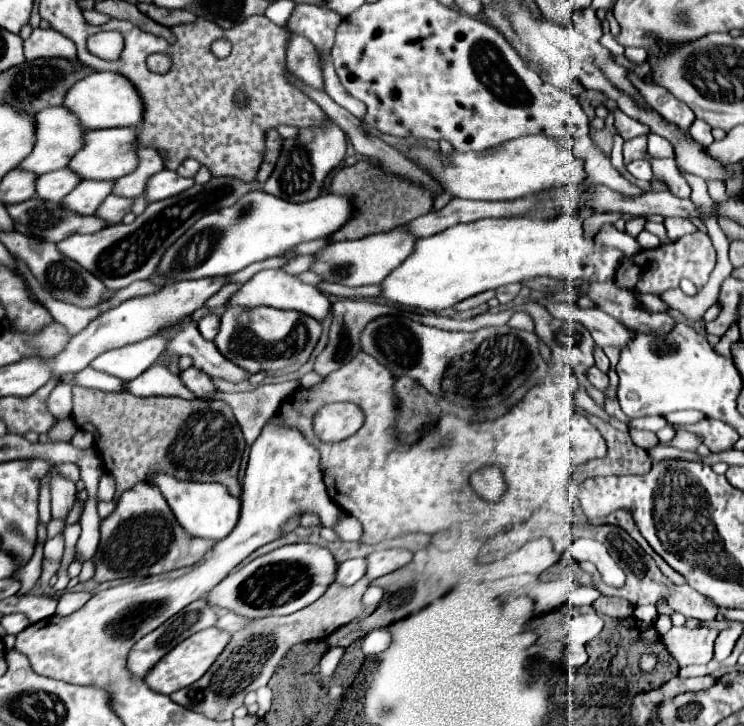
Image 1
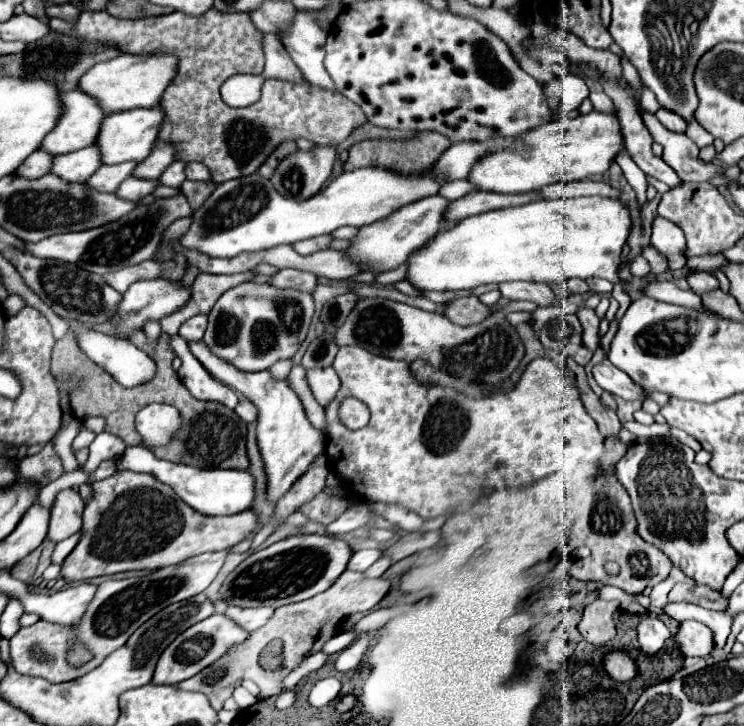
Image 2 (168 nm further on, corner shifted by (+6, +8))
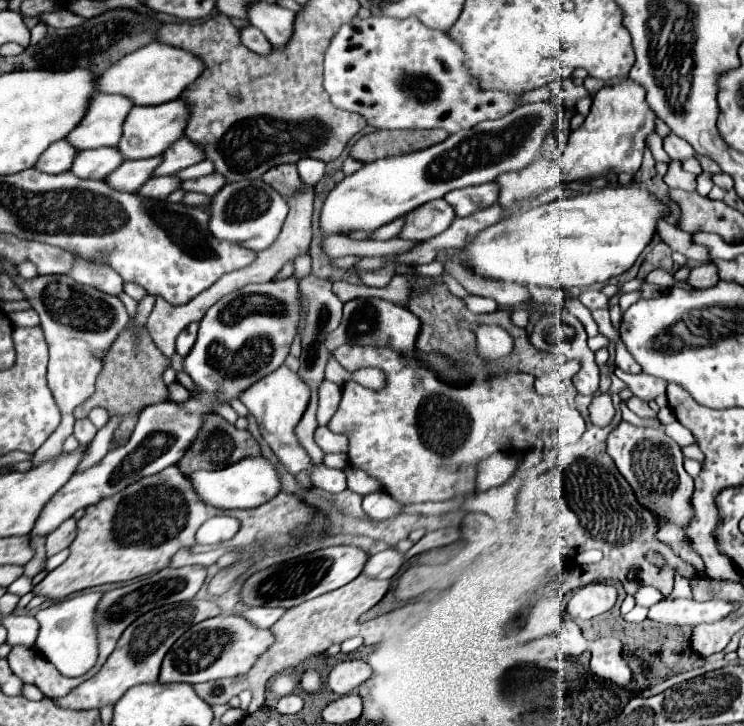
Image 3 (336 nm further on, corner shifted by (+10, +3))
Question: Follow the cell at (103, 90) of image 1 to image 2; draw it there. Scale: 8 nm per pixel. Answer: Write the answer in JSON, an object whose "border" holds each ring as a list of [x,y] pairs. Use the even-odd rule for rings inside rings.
{"border":[[[119,54],[113,60],[95,64],[93,68],[89,68],[89,72],[85,72],[85,76],[81,76],[79,80],[79,90],[93,96],[99,104],[101,110],[109,116],[121,110],[133,110],[133,108],[155,108],[161,100],[163,90],[167,88],[167,84],[173,80],[173,74],[177,70],[177,58],[175,56],[129,56],[129,54]]]}

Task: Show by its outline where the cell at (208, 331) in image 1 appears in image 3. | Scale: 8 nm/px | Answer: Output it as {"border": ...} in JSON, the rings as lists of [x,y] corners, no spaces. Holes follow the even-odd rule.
{"border":[[[191,323],[187,329],[183,329],[181,331],[181,335],[177,337],[177,353],[181,355],[181,357],[185,357],[189,351],[191,351],[191,347],[193,347],[193,343],[195,343],[195,339],[197,339],[197,329],[199,329],[199,325],[197,323]]]}

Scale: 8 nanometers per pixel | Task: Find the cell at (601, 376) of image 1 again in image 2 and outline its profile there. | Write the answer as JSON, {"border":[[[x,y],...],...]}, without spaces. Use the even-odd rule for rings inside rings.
{"border":[[[603,360],[593,366],[593,378],[603,390],[611,392],[617,404],[616,413],[619,420],[623,418],[623,412],[631,412],[631,418],[627,420],[632,420],[634,412],[641,409],[643,403],[643,394],[633,384],[633,380],[625,372],[617,370],[609,360]]]}

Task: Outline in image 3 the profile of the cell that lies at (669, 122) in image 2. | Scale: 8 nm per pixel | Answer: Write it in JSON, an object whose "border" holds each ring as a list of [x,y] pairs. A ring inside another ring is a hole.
{"border":[[[673,133],[663,141],[663,147],[665,147],[665,151],[669,153],[669,157],[675,159],[675,161],[685,161],[685,159],[697,157],[697,153],[693,151],[693,147],[691,147],[687,141],[677,139]]]}

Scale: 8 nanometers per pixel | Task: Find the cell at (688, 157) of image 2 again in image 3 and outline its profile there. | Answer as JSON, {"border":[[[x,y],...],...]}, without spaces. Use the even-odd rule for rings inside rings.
{"border":[[[671,161],[671,165],[669,165],[669,171],[667,171],[667,175],[665,175],[665,183],[671,187],[671,189],[683,189],[683,191],[695,191],[695,185],[697,185],[697,181],[695,181],[697,177],[693,175],[693,173],[685,173],[683,169],[681,169],[681,163],[679,161]]]}

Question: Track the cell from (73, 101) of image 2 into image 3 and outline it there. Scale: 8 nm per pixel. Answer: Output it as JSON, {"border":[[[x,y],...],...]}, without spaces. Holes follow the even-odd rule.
{"border":[[[97,93],[91,99],[85,119],[67,135],[73,147],[97,149],[97,147],[115,147],[123,135],[123,121],[129,115],[133,101],[123,95],[105,95]]]}

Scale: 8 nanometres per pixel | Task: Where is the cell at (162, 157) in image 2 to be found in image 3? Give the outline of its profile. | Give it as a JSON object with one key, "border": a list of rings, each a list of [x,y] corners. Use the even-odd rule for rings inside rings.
{"border":[[[181,137],[177,143],[173,143],[165,155],[163,155],[163,163],[155,169],[155,175],[175,175],[181,169],[187,169],[199,161],[205,159],[205,153],[201,151],[201,147],[197,147],[195,143],[191,143],[187,137]]]}

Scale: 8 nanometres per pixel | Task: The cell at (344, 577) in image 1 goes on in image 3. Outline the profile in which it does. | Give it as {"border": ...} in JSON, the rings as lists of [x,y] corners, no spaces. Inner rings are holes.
{"border":[[[395,549],[375,553],[369,557],[363,569],[363,575],[373,579],[391,579],[395,573],[399,573],[399,569],[403,567],[403,561],[405,561],[405,555]]]}

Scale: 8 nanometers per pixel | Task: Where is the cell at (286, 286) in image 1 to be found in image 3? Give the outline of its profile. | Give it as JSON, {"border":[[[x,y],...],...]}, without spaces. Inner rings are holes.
{"border":[[[303,253],[303,255],[297,257],[297,261],[295,261],[295,277],[301,279],[301,277],[305,277],[307,273],[311,273],[311,257],[309,257],[307,253]]]}

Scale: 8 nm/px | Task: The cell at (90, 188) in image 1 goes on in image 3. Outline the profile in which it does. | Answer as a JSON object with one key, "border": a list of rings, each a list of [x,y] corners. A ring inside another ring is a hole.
{"border":[[[151,157],[151,159],[133,159],[125,161],[121,167],[117,167],[109,177],[109,185],[113,189],[125,189],[129,193],[135,193],[145,181],[151,179],[155,167],[161,163],[161,157]]]}

